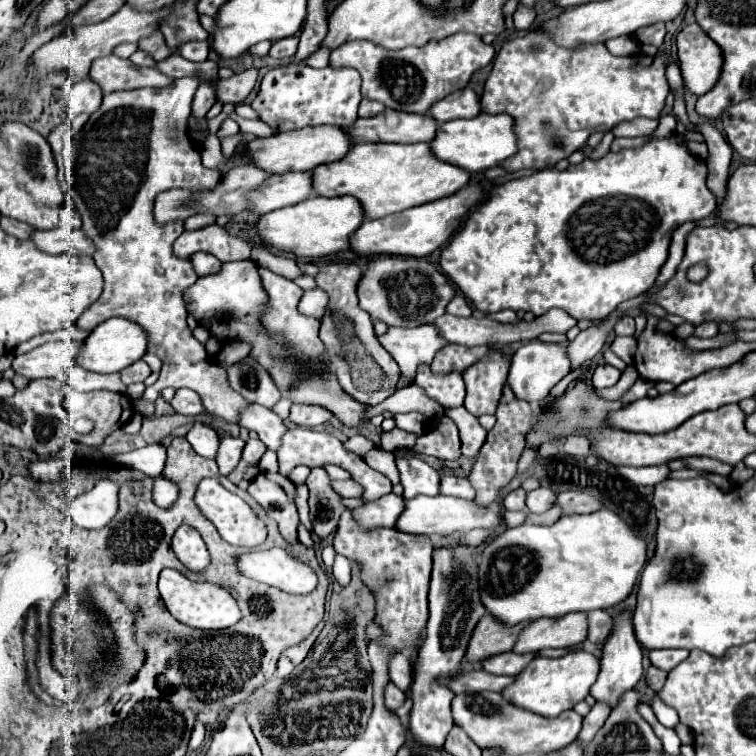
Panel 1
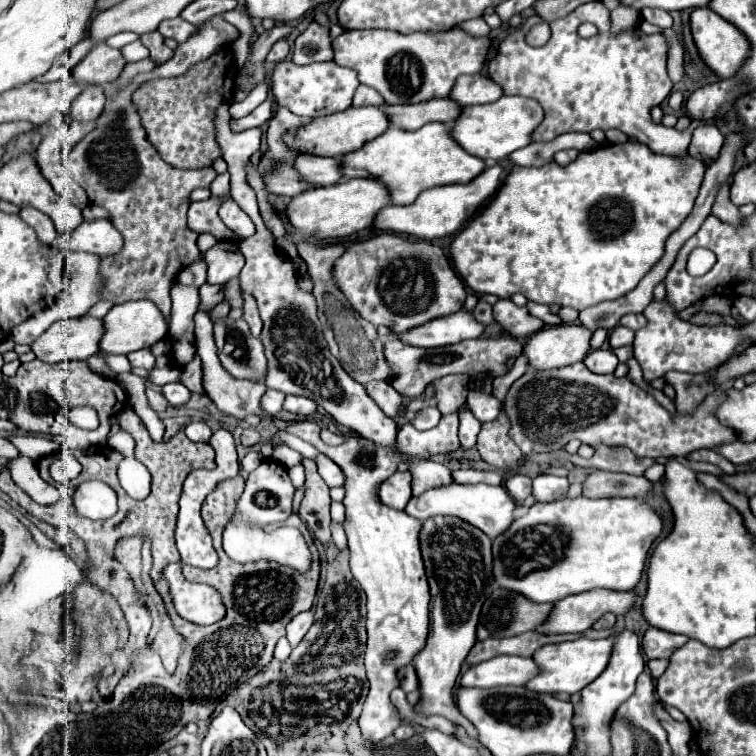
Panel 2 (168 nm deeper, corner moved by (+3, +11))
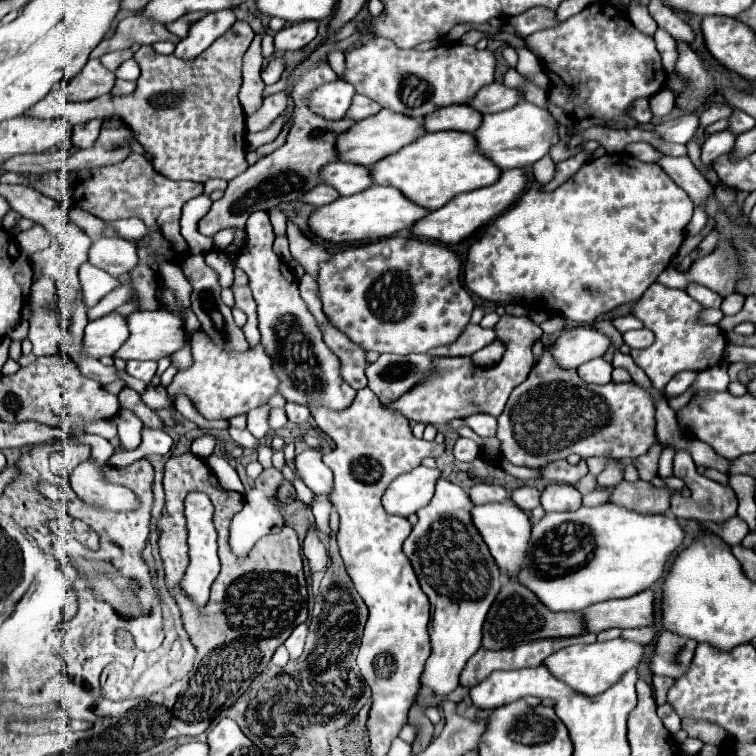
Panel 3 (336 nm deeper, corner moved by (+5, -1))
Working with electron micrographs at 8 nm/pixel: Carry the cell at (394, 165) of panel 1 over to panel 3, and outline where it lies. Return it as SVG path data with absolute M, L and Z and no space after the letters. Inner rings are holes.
M433 132L421 140L401 148L393 156L379 160L373 166L373 180L381 186L393 186L401 190L409 200L429 210L445 206L453 196L471 192L473 188L491 186L499 180L501 170L477 150L477 140L467 132Z

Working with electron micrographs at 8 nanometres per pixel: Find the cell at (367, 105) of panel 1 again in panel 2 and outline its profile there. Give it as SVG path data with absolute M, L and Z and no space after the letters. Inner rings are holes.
M363 84L357 88L355 98L353 98L353 106L381 106L381 104L385 104L385 100L377 90L363 86Z

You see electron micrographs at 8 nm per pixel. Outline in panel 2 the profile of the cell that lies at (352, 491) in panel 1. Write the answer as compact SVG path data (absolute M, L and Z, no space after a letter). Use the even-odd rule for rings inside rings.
M319 454L315 462L317 462L317 466L319 466L321 478L323 478L329 486L343 486L343 484L345 484L345 474L343 474L343 470L341 470L333 460L329 460L325 454Z

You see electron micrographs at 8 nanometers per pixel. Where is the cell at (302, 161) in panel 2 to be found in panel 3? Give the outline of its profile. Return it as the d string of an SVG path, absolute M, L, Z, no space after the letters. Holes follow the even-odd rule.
M337 160L337 162L329 164L329 168L325 168L325 184L327 182L333 188L337 188L337 192L341 196L357 194L357 192L363 192L373 186L369 166L359 166L359 164L341 162L341 160Z

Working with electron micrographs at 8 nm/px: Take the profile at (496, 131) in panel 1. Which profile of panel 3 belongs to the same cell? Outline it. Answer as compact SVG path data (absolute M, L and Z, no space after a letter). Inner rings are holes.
M523 100L509 110L497 114L485 114L481 128L475 132L475 138L479 142L479 150L489 160L493 160L501 170L527 168L533 166L537 160L541 160L543 156L547 156L551 146L559 142L557 128L559 126L555 118L549 114L549 110Z

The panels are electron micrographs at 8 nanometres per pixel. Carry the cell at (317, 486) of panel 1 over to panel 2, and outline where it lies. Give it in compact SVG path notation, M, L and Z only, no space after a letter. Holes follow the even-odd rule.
M303 458L303 466L305 466L307 482L305 482L305 496L301 502L299 516L307 524L307 528L313 532L313 536L319 538L321 542L325 542L331 538L331 530L329 530L329 524L331 524L329 486L319 476L317 464L313 460Z

